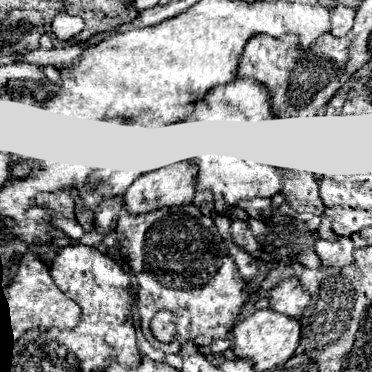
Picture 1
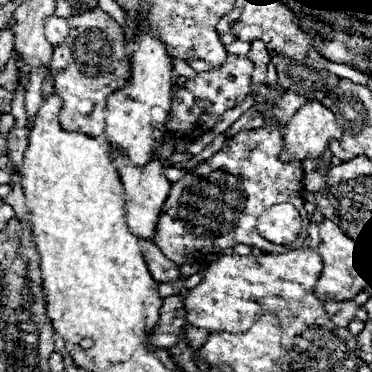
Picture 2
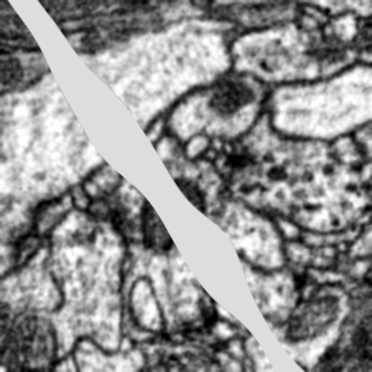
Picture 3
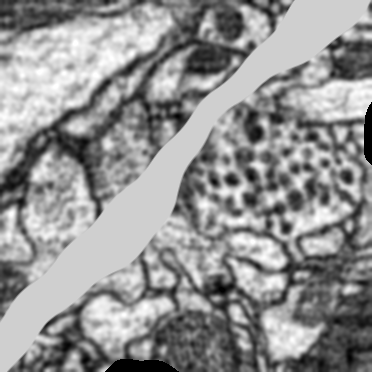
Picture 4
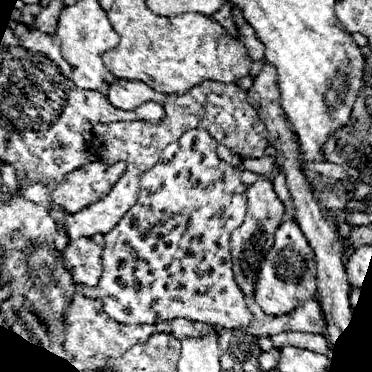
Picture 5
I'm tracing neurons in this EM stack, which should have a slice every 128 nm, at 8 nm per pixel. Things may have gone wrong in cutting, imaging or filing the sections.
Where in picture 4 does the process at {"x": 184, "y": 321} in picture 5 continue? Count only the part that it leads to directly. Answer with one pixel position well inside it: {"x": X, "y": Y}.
{"x": 341, "y": 131}

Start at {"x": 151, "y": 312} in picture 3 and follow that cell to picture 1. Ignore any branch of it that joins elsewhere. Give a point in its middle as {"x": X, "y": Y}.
{"x": 163, "y": 327}

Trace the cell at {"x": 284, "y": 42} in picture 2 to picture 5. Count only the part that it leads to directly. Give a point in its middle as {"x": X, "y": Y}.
{"x": 93, "y": 340}

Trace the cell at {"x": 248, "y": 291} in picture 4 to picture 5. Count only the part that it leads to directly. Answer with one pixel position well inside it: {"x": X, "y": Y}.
{"x": 80, "y": 187}

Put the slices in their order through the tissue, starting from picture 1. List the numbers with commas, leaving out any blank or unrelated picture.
1, 2, 3, 4, 5

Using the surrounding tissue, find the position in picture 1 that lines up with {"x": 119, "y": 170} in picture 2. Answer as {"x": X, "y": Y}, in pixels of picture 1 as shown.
{"x": 209, "y": 108}

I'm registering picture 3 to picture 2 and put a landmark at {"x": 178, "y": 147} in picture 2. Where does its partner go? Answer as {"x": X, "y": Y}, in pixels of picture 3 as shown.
{"x": 238, "y": 161}

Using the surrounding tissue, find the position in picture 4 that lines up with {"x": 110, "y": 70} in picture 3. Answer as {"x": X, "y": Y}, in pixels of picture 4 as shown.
{"x": 72, "y": 35}

